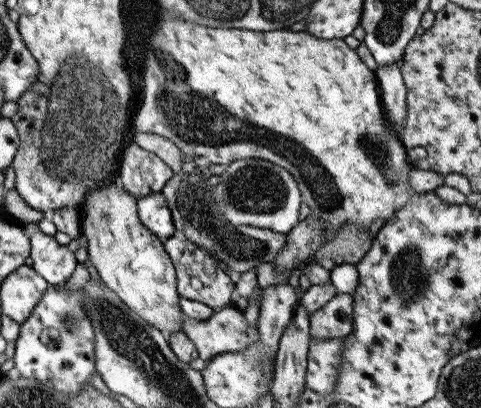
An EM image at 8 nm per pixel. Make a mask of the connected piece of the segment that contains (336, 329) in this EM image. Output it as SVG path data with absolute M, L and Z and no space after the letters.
M334 295L322 308L309 316L311 338L339 338L348 336L353 327L353 296Z

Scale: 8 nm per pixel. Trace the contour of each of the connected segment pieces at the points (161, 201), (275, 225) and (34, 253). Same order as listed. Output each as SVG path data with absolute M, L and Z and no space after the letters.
M158 192L137 199L137 213L141 223L151 230L162 243L174 236L175 226L165 196Z
M248 157L227 164L213 197L217 210L235 227L248 225L286 234L300 222L303 198L296 180L285 168L267 160Z
M37 223L23 224L29 235L32 268L43 276L49 285L64 285L79 263L68 246L60 246L54 237L44 234Z

